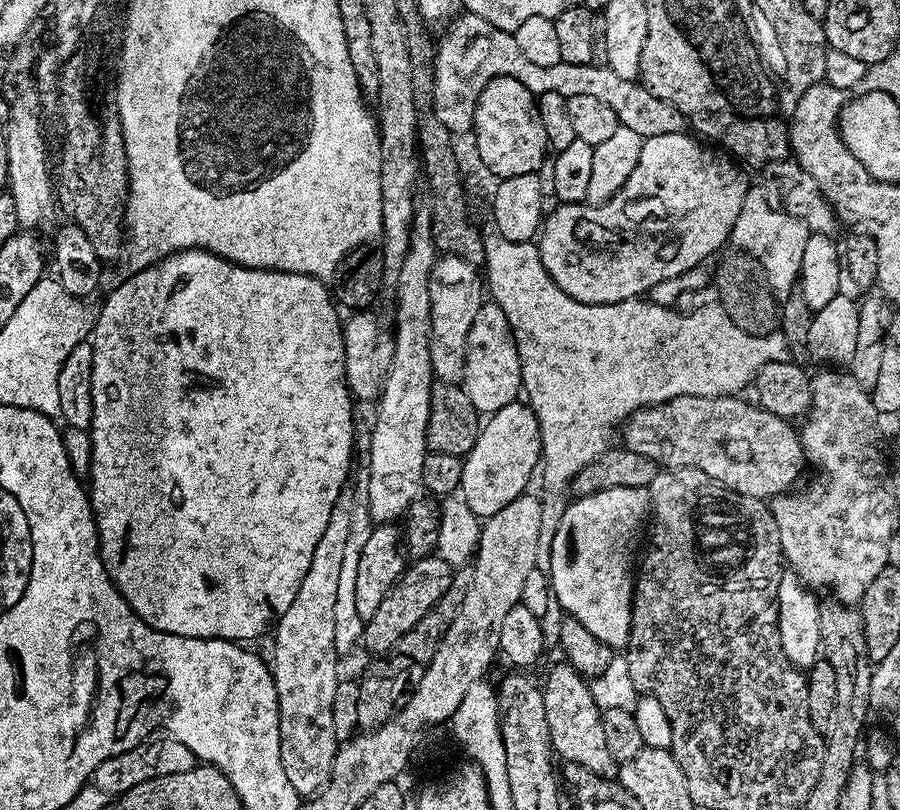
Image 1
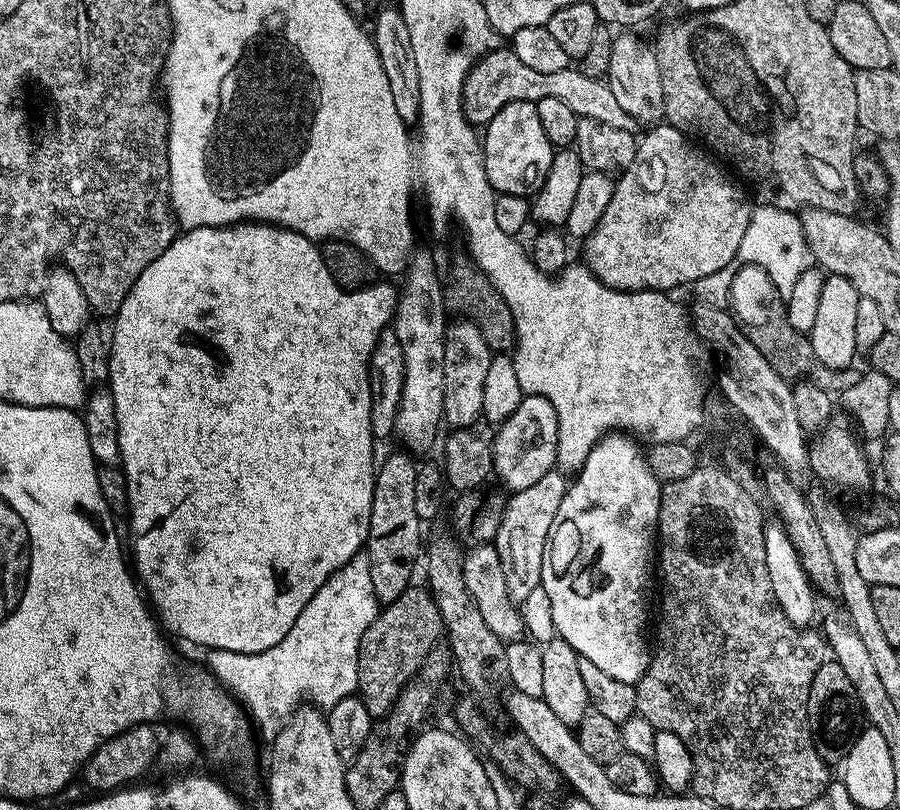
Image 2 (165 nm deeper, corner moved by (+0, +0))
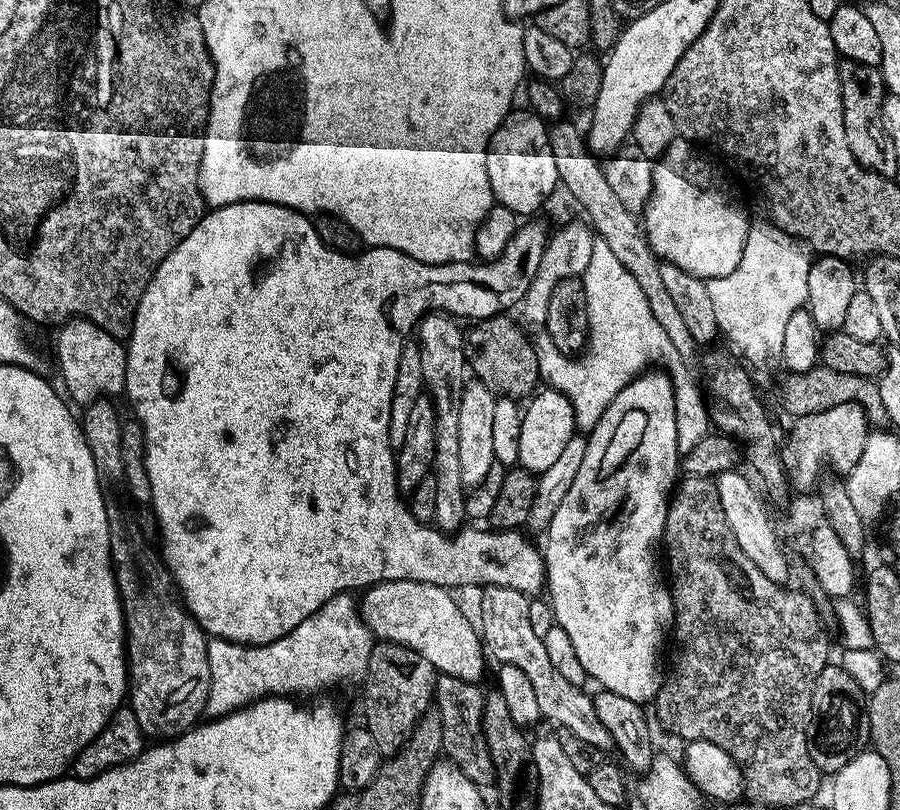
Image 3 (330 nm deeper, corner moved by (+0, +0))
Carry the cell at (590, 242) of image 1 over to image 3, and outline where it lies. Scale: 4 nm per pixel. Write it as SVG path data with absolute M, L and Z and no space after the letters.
M677 138L670 142L663 156L652 165L652 197L642 213L642 227L655 256L665 264L678 266L686 274L694 274L700 280L722 278L731 275L741 259L742 246L748 236L750 219L748 212L736 201L720 172L704 156L695 152L693 141Z

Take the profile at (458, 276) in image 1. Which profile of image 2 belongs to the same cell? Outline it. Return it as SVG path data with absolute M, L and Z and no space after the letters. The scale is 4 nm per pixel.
M460 318L455 322L449 323L444 333L444 349L446 358L444 359L444 419L443 423L449 429L468 428L477 423L483 417L483 394L485 393L486 374L489 373L490 364L494 353L486 338L483 337L482 330L476 323L469 319Z

